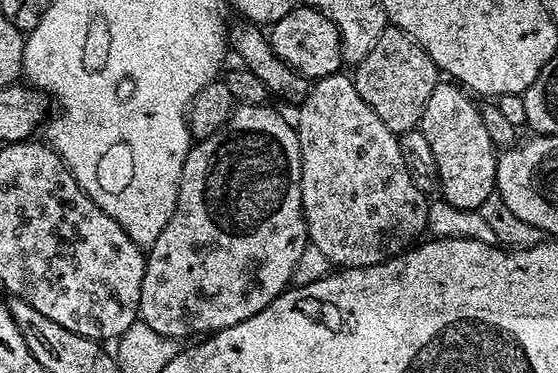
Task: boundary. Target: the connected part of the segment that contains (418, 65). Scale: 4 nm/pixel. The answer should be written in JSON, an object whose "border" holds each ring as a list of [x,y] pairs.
{"border":[[[395,26],[385,27],[378,42],[374,42],[374,50],[370,50],[370,54],[366,54],[366,58],[362,58],[362,62],[355,65],[354,72],[357,92],[362,94],[362,100],[371,106],[390,131],[397,134],[413,131],[419,125],[430,94],[434,94],[438,83],[438,69],[430,54],[422,50],[422,46],[413,36],[407,36],[402,29]]]}

